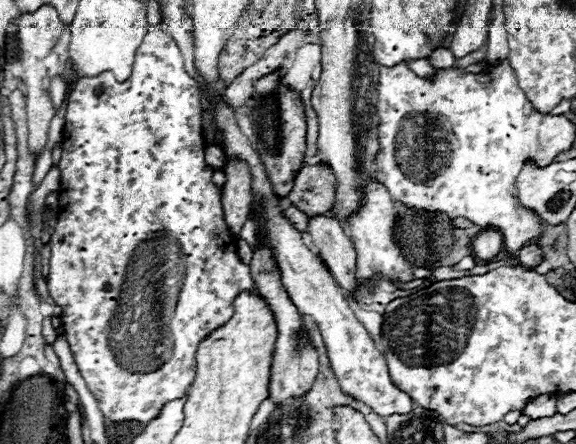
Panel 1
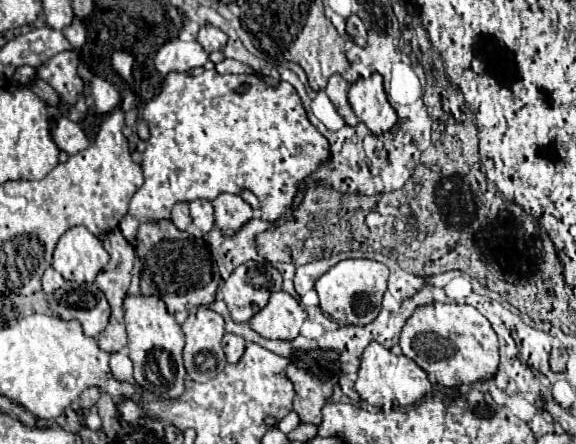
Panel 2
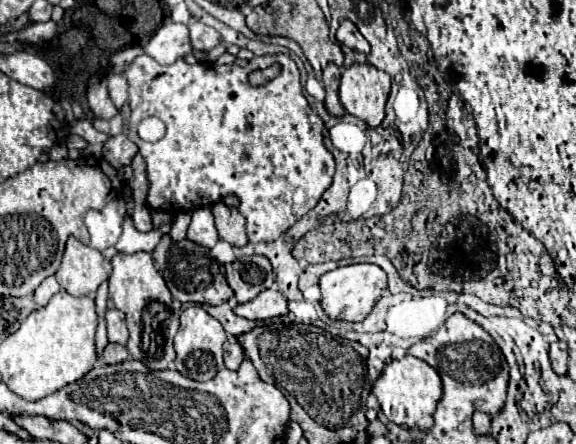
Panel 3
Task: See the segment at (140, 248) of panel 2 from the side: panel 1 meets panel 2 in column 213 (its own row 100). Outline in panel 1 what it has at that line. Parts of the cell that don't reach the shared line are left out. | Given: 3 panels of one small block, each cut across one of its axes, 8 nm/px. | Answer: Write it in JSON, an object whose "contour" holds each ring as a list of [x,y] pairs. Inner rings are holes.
{"contour":[[[278,72],[272,76],[264,76],[256,80],[254,88],[260,100],[260,116],[258,116],[258,146],[260,146],[260,160],[266,170],[266,176],[272,184],[272,190],[278,196],[286,196],[292,190],[294,178],[304,162],[306,150],[306,124],[304,124],[304,104],[300,94],[290,86],[282,86],[282,78]],[[276,86],[276,94],[274,92]]]}

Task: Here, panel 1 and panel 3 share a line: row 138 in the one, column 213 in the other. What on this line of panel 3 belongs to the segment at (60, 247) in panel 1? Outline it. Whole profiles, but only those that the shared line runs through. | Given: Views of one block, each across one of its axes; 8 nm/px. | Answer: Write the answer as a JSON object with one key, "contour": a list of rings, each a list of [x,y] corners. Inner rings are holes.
{"contour":[[[142,54],[142,56],[136,56],[128,68],[124,70],[130,86],[128,86],[128,104],[130,104],[130,110],[132,110],[132,116],[130,116],[130,132],[128,132],[128,138],[138,146],[140,154],[144,156],[146,160],[146,176],[148,176],[148,206],[152,210],[160,210],[160,212],[168,212],[172,216],[176,216],[178,212],[192,212],[196,208],[202,208],[202,206],[212,206],[216,204],[218,200],[222,200],[224,196],[236,196],[240,200],[238,204],[238,212],[246,218],[246,234],[248,234],[248,240],[250,242],[272,242],[276,240],[278,236],[282,236],[290,226],[294,226],[294,222],[298,222],[308,210],[312,210],[320,196],[324,194],[324,190],[332,184],[332,176],[334,176],[334,156],[326,150],[324,146],[324,122],[320,120],[320,116],[314,112],[314,108],[308,104],[308,100],[304,98],[302,94],[302,86],[300,86],[300,74],[298,74],[298,68],[294,64],[294,60],[288,56],[288,54],[266,54],[266,56],[256,56],[252,58],[246,66],[238,66],[238,64],[226,64],[226,66],[220,66],[216,62],[198,62],[198,64],[186,64],[182,58],[176,60],[174,64],[168,64],[168,66],[162,66],[158,64],[156,60],[152,60],[150,56]],[[274,62],[280,62],[282,64],[282,72],[270,80],[268,84],[264,86],[252,86],[248,82],[248,74],[256,68],[266,68]],[[148,116],[158,116],[164,124],[166,124],[166,136],[158,142],[144,142],[138,134],[136,134],[136,126],[140,124],[140,120],[148,118]]]}

